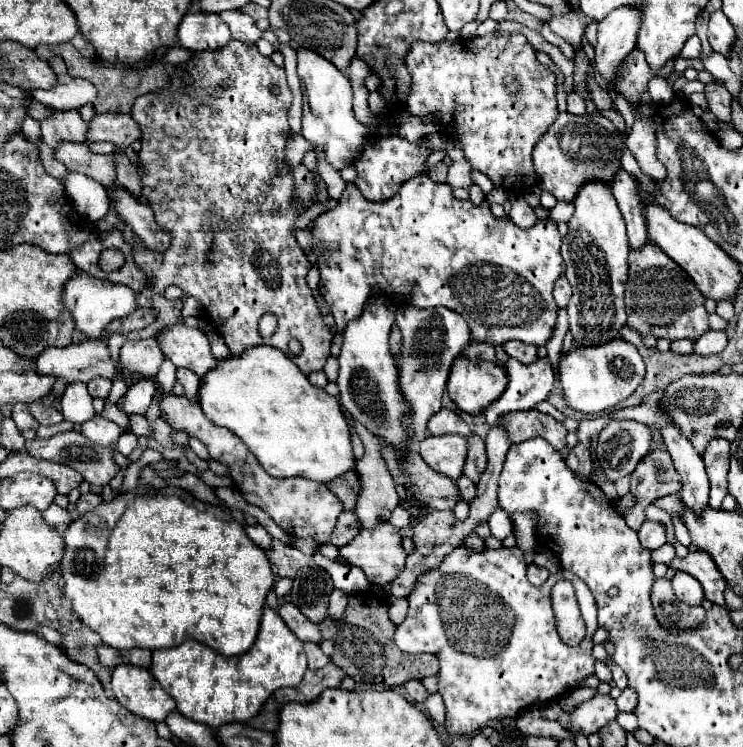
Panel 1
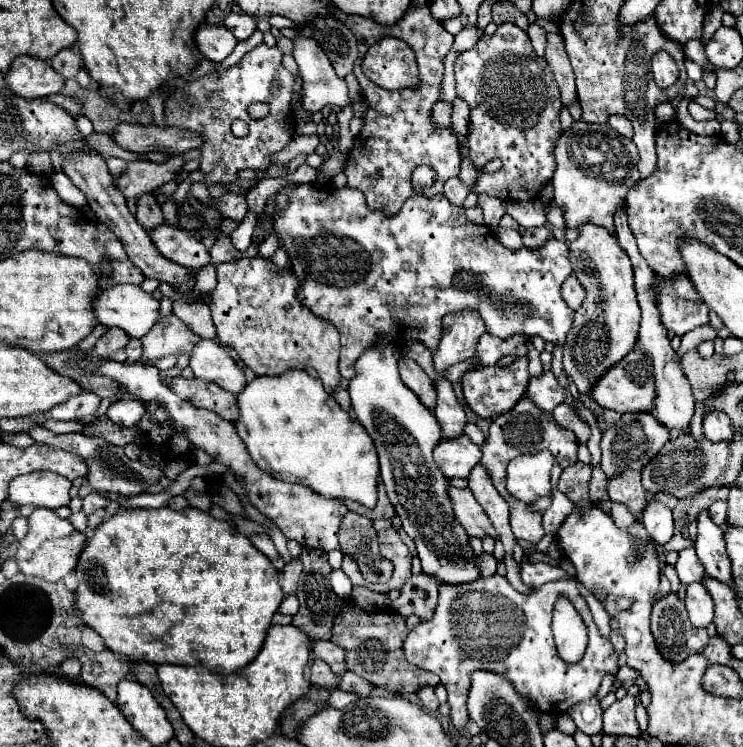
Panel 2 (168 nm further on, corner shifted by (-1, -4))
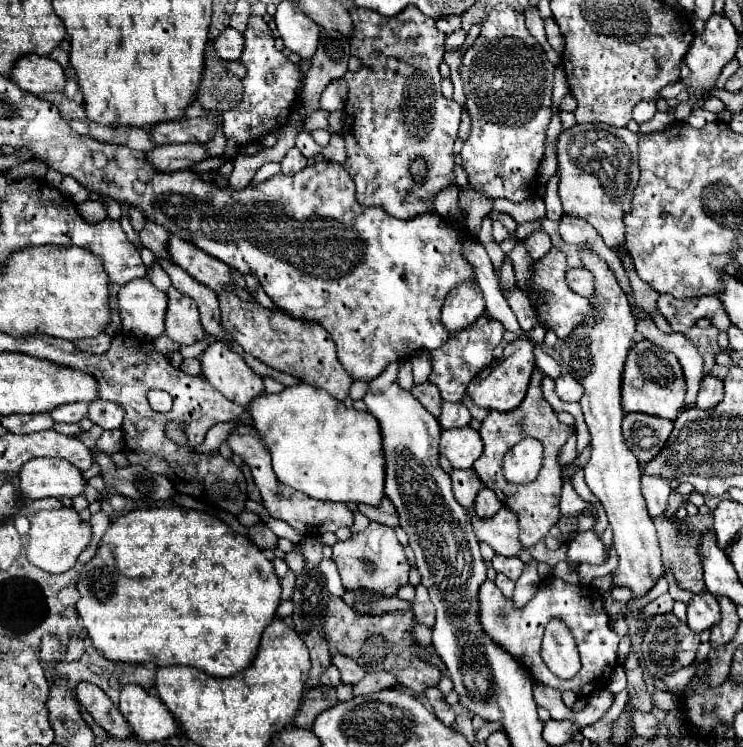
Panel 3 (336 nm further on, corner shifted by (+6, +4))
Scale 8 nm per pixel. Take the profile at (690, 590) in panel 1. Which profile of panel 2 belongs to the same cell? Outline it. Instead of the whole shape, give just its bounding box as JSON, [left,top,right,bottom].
[684,583,714,627]

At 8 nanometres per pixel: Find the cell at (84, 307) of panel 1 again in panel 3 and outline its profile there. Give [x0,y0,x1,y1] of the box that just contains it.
[117,277,167,339]

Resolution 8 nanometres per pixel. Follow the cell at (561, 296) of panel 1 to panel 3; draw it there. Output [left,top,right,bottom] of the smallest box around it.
[567,269,593,297]

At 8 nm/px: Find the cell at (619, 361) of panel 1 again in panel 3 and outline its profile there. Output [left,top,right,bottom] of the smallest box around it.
[621,339,685,421]

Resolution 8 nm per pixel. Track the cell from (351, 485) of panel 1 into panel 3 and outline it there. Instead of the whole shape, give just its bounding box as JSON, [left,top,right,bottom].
[359,497,399,527]

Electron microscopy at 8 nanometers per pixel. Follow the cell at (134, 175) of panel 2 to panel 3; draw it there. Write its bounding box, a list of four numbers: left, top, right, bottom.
[147,143,209,173]

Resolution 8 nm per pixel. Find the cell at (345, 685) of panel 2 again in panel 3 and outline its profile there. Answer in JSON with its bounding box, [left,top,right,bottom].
[353,673,399,695]

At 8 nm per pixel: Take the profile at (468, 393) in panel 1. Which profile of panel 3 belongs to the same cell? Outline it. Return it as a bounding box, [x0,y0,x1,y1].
[469,339,535,413]

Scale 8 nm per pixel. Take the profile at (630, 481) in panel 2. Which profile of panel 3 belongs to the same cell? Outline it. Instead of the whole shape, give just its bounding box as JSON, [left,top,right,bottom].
[561,249,665,597]

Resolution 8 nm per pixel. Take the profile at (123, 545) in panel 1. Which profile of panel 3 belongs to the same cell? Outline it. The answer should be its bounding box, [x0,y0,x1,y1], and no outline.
[77,507,281,677]

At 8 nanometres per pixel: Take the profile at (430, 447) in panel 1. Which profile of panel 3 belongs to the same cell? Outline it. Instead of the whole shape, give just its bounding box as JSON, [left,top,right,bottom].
[439,427,483,469]

